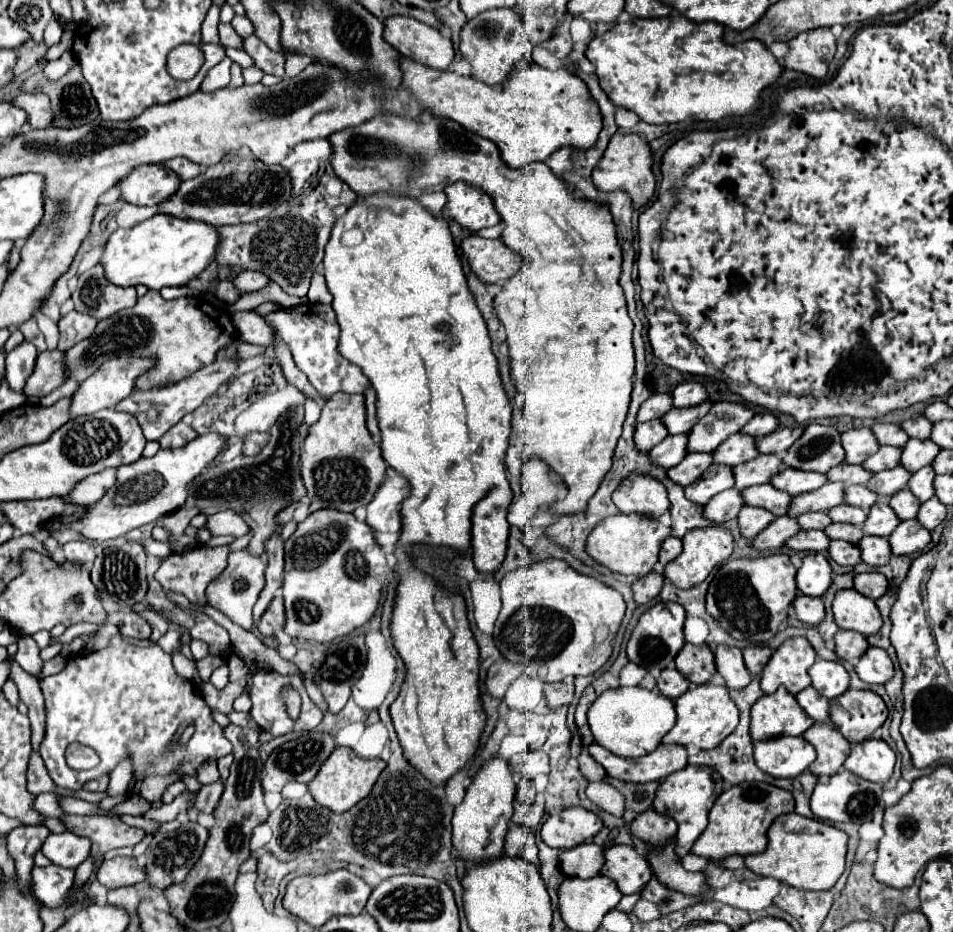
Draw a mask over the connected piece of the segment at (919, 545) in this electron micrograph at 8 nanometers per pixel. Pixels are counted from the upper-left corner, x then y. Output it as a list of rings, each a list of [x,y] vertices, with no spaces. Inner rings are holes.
[[[901,521],[895,531],[887,537],[889,545],[891,545],[891,553],[893,555],[909,555],[909,553],[917,553],[923,551],[927,547],[927,543],[931,541],[931,533],[925,531],[921,527],[921,523],[913,521]]]

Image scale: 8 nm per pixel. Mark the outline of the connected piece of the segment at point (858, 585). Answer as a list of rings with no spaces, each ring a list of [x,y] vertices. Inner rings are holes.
[[[859,573],[855,575],[855,589],[869,597],[869,599],[879,599],[887,591],[887,577],[883,573]]]

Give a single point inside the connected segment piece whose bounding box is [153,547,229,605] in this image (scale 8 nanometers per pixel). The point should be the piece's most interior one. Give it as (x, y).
(189, 573)

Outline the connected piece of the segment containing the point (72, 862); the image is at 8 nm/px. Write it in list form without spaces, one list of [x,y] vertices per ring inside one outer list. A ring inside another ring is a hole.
[[[71,831],[59,835],[51,833],[41,847],[43,855],[51,863],[69,869],[77,869],[89,857],[89,849],[91,849],[91,841],[85,837],[77,837]]]

